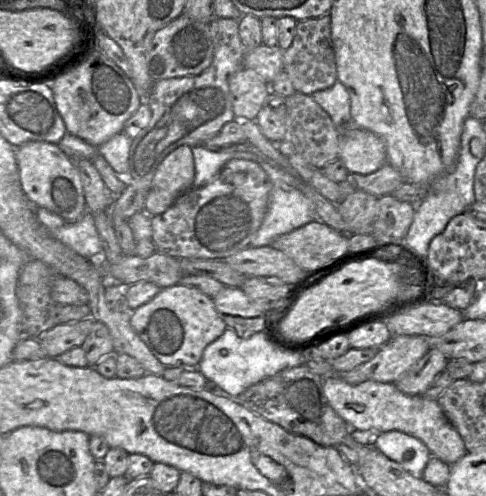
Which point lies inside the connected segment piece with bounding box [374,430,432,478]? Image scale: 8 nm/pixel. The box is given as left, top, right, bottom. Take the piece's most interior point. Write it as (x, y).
(412, 454)

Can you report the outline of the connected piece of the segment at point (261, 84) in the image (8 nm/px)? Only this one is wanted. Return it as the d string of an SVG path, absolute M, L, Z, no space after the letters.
M241 68L230 77L229 90L234 119L254 121L270 92L270 84L252 70Z

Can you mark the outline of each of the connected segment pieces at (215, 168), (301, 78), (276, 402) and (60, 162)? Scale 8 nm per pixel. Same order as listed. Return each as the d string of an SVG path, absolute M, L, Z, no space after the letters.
M201 145L191 147L194 158L195 177L193 187L199 188L210 183L221 168L230 160L244 159L258 163L261 161L252 159L252 155L246 154L246 151L218 151L209 150Z
M329 13L297 22L291 45L283 50L283 70L294 89L307 95L328 88L337 81Z
M307 365L286 368L251 385L238 397L241 405L290 433L305 436L321 446L336 447L351 427L333 410L323 392L324 378Z
M30 141L15 149L20 185L32 205L46 208L67 223L88 212L79 171L58 144Z

